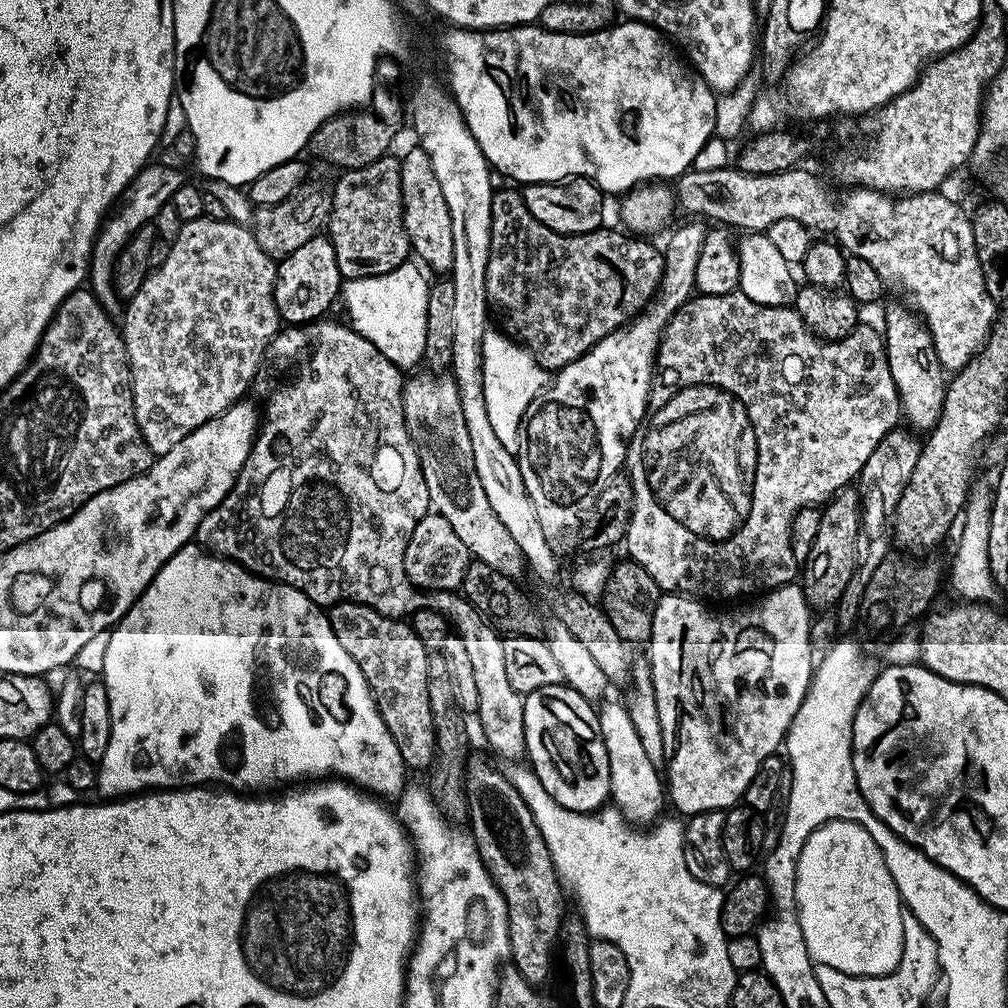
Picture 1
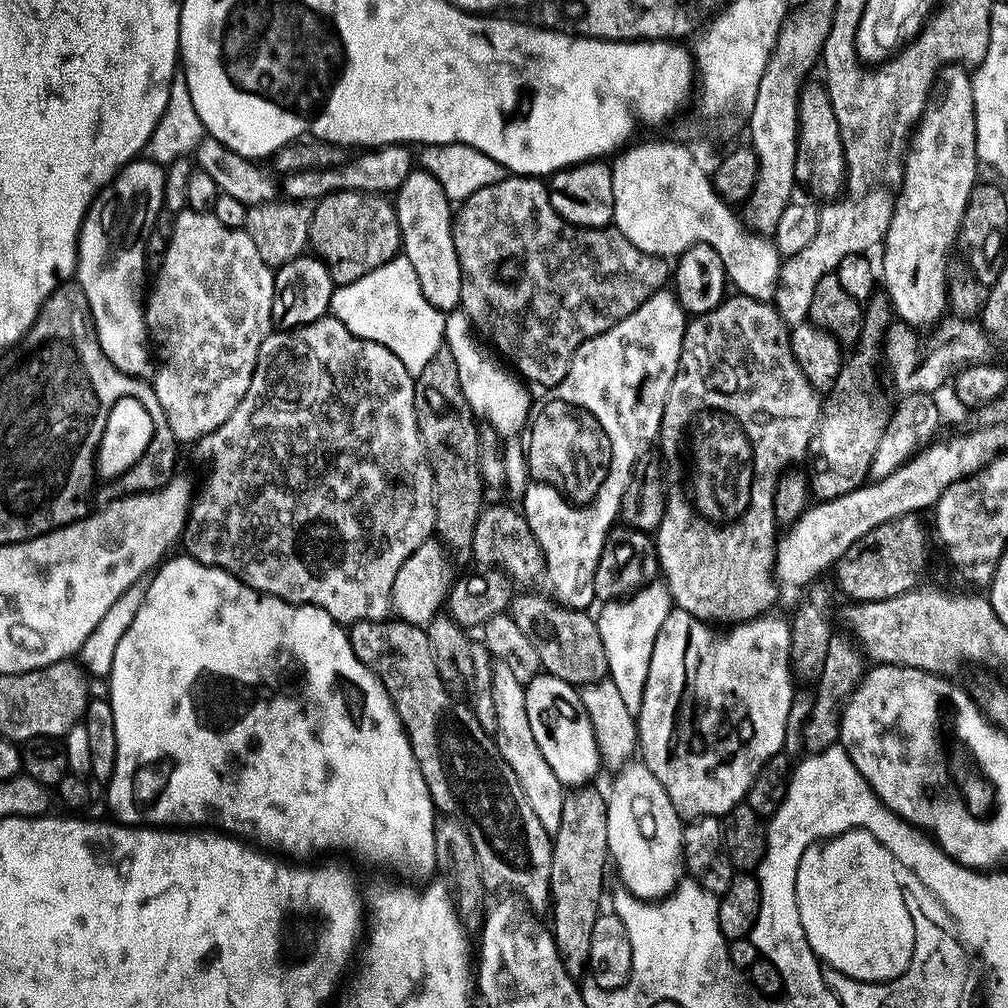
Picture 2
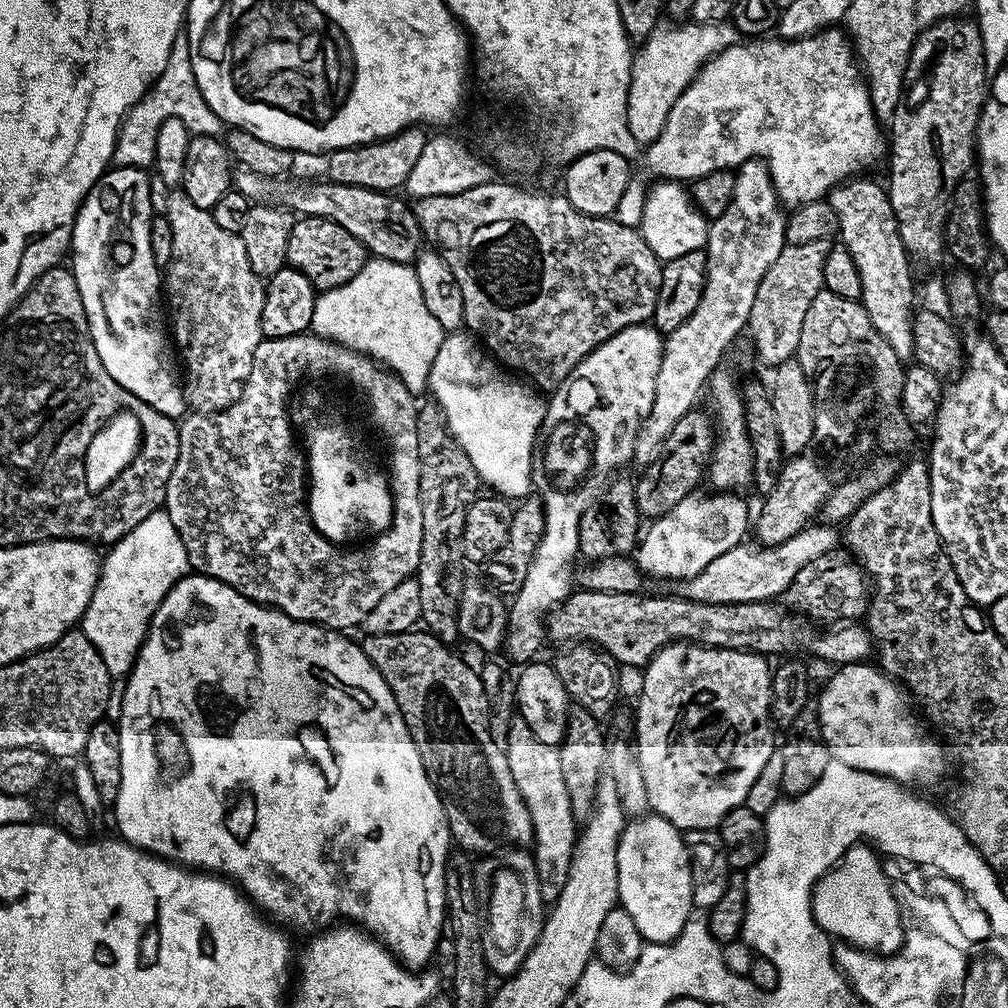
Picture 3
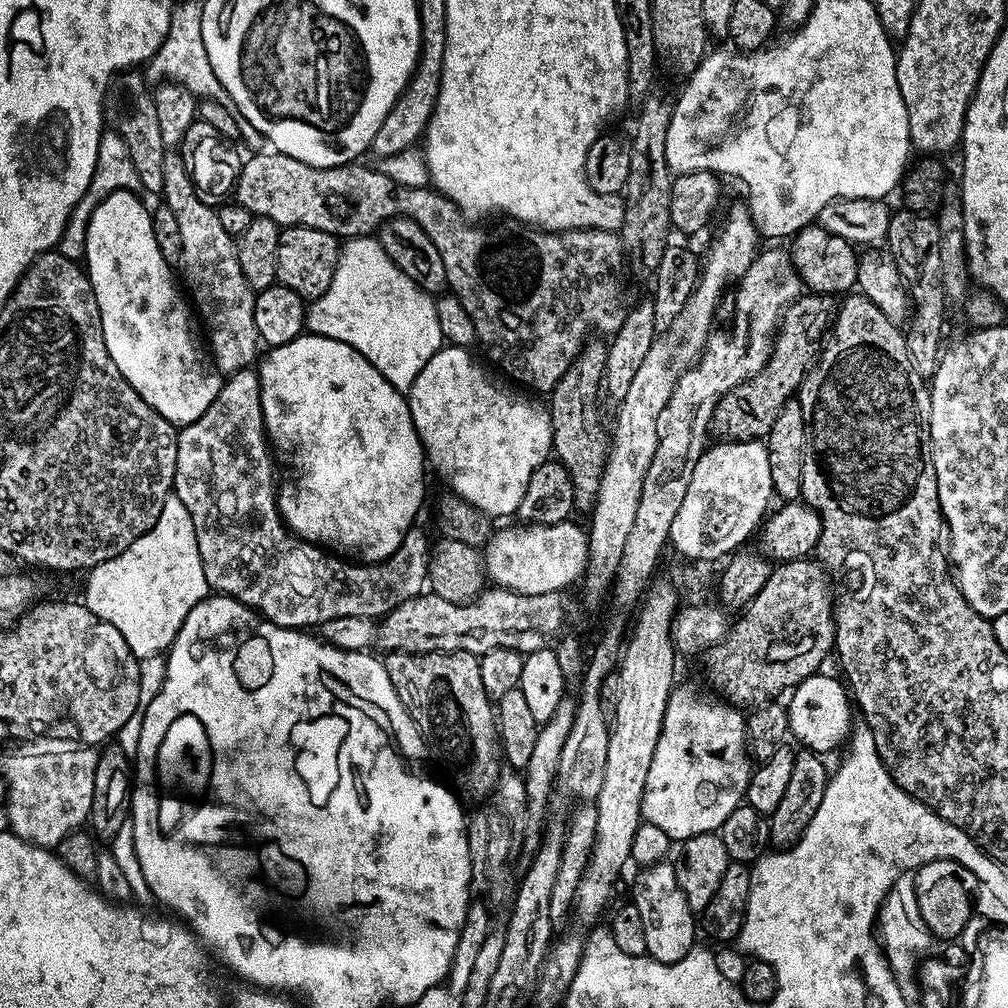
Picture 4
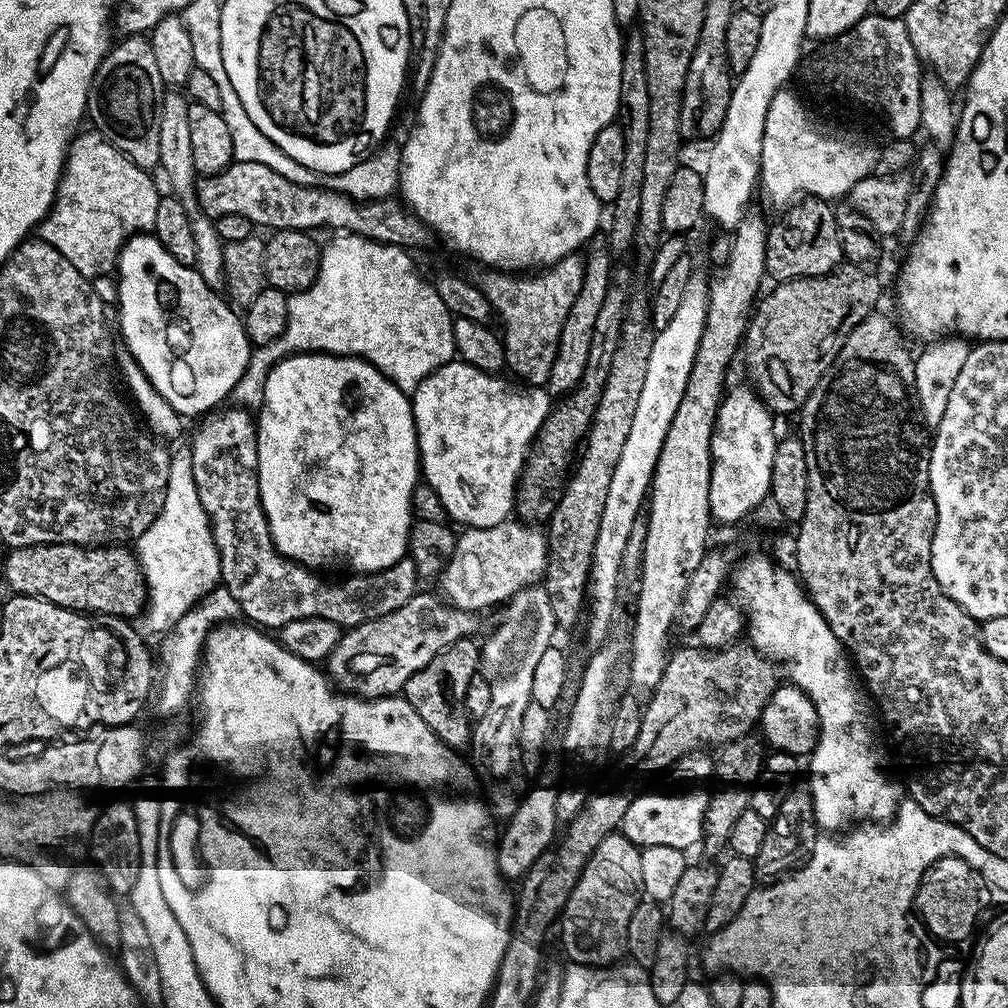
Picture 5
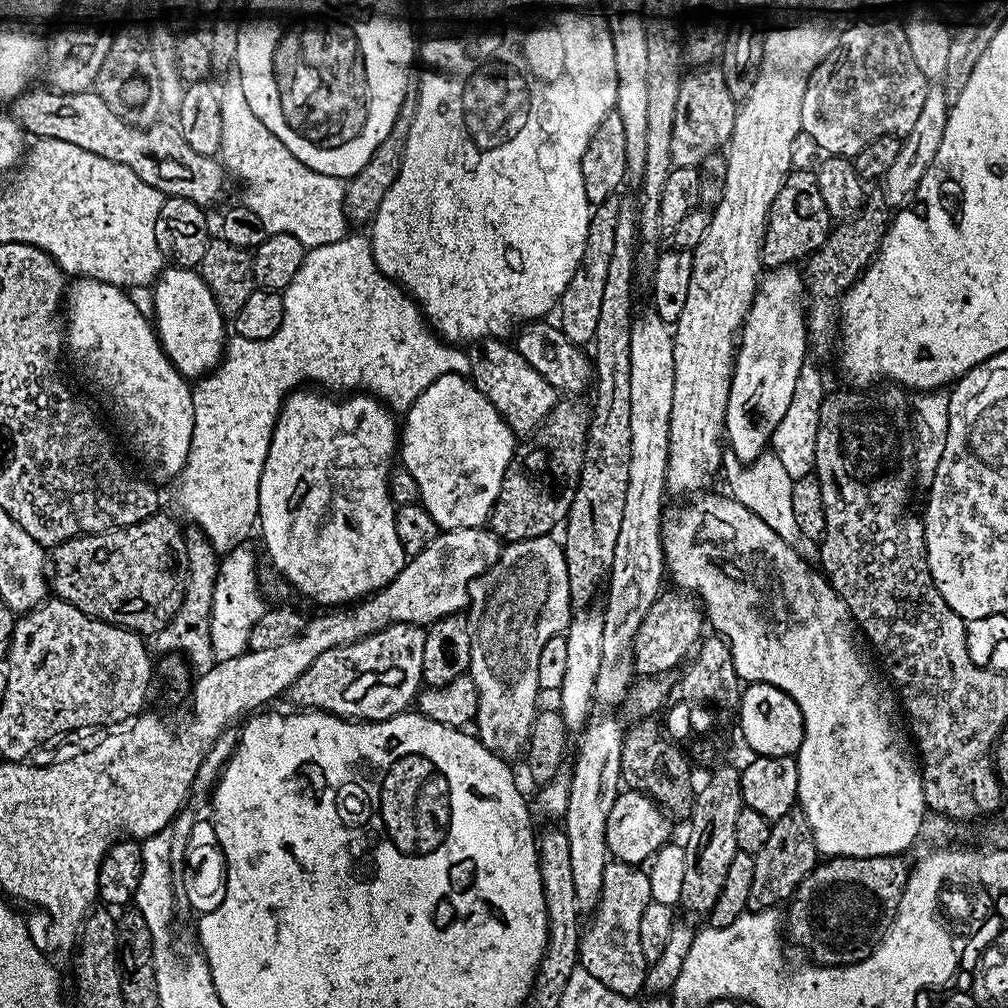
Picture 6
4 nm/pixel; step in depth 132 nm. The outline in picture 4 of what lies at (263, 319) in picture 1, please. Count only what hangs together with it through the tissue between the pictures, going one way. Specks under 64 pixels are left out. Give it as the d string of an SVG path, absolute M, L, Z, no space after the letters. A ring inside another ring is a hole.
M179 151L166 152L162 162L162 178L162 200L174 212L182 238L178 276L195 311L196 308L200 311L200 316L208 327L208 344L212 347L213 358L216 359L215 371L231 374L240 368L249 367L253 363L251 360L257 359L258 337L254 326L256 297L246 278L242 278L242 266L238 266L236 257L235 239L226 234L226 230L222 230L216 208L200 200L200 193L192 185L192 179L184 165L184 157Z

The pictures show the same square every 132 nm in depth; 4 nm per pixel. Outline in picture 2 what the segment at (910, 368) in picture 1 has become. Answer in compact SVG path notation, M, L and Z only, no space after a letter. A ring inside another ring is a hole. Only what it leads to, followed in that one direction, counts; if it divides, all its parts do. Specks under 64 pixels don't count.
M945 64L904 158L904 181L882 241L882 288L895 319L917 330L940 323L949 307L948 255L960 234L966 202L978 183L972 77L962 64Z

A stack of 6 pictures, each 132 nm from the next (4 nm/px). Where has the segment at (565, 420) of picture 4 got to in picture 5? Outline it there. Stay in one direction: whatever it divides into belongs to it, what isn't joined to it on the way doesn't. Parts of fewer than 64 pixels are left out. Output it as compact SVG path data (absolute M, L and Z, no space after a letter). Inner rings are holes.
M600 238L593 239L587 245L584 256L582 290L578 290L578 298L574 298L574 306L570 306L570 314L566 314L566 322L562 322L562 334L558 338L554 366L550 366L550 378L546 387L553 397L567 397L579 386L580 379L586 369L586 358L589 357L594 322L597 321L598 310L601 310L602 302L605 301L613 267L614 256L607 243Z

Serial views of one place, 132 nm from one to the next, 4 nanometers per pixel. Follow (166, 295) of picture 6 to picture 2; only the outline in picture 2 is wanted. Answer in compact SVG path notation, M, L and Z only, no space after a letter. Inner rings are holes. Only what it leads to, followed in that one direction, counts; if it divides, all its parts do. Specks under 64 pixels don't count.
M139 163L124 165L116 177L94 197L84 221L80 227L80 239L76 242L76 275L75 283L82 286L86 294L86 302L92 311L92 321L98 334L98 342L118 366L128 376L141 378L151 377L154 371L154 352L150 347L148 327L144 321L144 306L146 303L146 278L144 256L146 254L146 239L153 232L155 219L160 208L164 207L164 168L147 166L139 168Z

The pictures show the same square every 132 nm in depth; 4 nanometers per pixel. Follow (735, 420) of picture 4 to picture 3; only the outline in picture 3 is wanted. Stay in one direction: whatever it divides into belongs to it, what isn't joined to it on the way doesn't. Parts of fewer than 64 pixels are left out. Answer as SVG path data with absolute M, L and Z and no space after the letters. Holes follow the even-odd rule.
M701 410L687 412L686 415L670 430L670 434L664 443L663 453L658 461L660 477L656 480L656 488L648 480L644 480L635 485L637 509L641 517L655 518L665 516L666 513L682 498L686 498L691 492L697 491L696 483L706 476L708 463L712 460L712 454L716 451L716 441L718 439L717 429L712 429L712 420Z

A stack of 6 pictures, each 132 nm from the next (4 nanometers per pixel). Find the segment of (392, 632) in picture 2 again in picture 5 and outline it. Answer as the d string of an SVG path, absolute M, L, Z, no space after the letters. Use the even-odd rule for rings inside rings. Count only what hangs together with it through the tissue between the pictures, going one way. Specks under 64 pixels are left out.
M472 638L459 640L444 652L430 658L430 662L415 672L410 682L406 682L402 693L410 706L414 706L418 718L422 718L422 722L434 730L436 737L453 750L467 749L472 738L473 725L466 707L466 690L470 686L470 678L478 674L480 667L481 645L476 642Z

